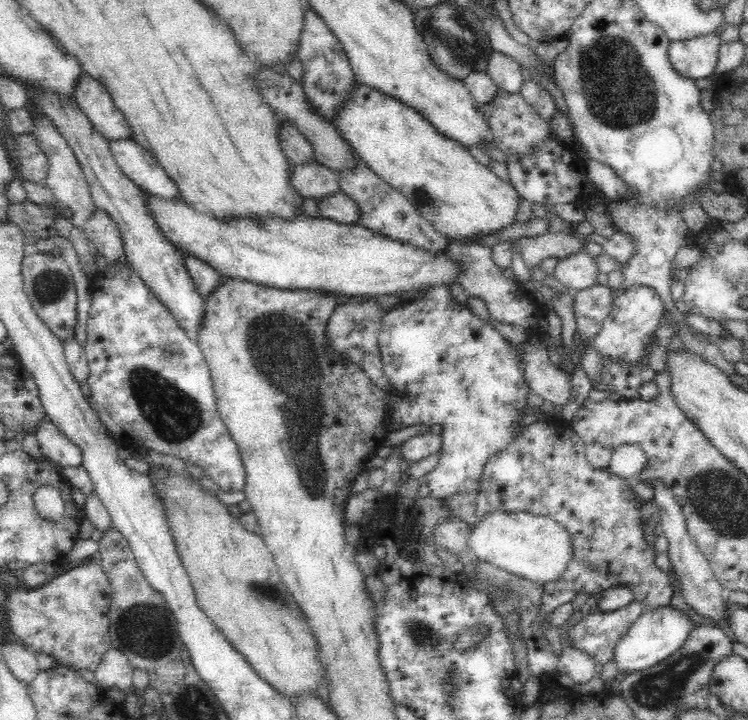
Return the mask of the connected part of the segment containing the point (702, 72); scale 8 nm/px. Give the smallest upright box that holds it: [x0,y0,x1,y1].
[668,31,720,80]

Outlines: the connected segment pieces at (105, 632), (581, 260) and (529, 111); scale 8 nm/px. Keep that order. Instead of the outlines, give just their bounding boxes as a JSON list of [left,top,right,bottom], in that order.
[[4,560,112,672],[553,249,599,291],[482,89,549,154]]

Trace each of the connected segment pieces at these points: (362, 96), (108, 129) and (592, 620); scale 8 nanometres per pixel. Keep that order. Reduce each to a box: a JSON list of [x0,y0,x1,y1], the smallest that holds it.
[[332,84,522,241],[74,73,132,141],[563,600,646,666]]

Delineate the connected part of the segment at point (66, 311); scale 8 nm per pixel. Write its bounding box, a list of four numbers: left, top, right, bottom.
[21,251,77,343]

